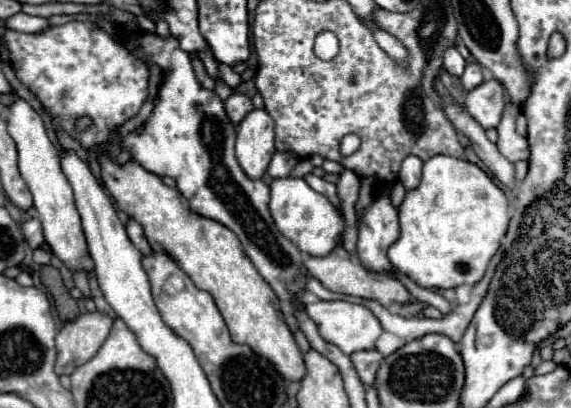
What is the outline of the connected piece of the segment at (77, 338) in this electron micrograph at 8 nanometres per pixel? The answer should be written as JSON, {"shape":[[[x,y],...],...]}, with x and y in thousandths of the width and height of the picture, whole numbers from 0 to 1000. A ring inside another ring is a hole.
{"shape":[[[151,765],[116,789],[98,819],[98,917],[126,917],[137,892],[154,887],[179,848],[196,804],[196,779],[182,765]]]}

